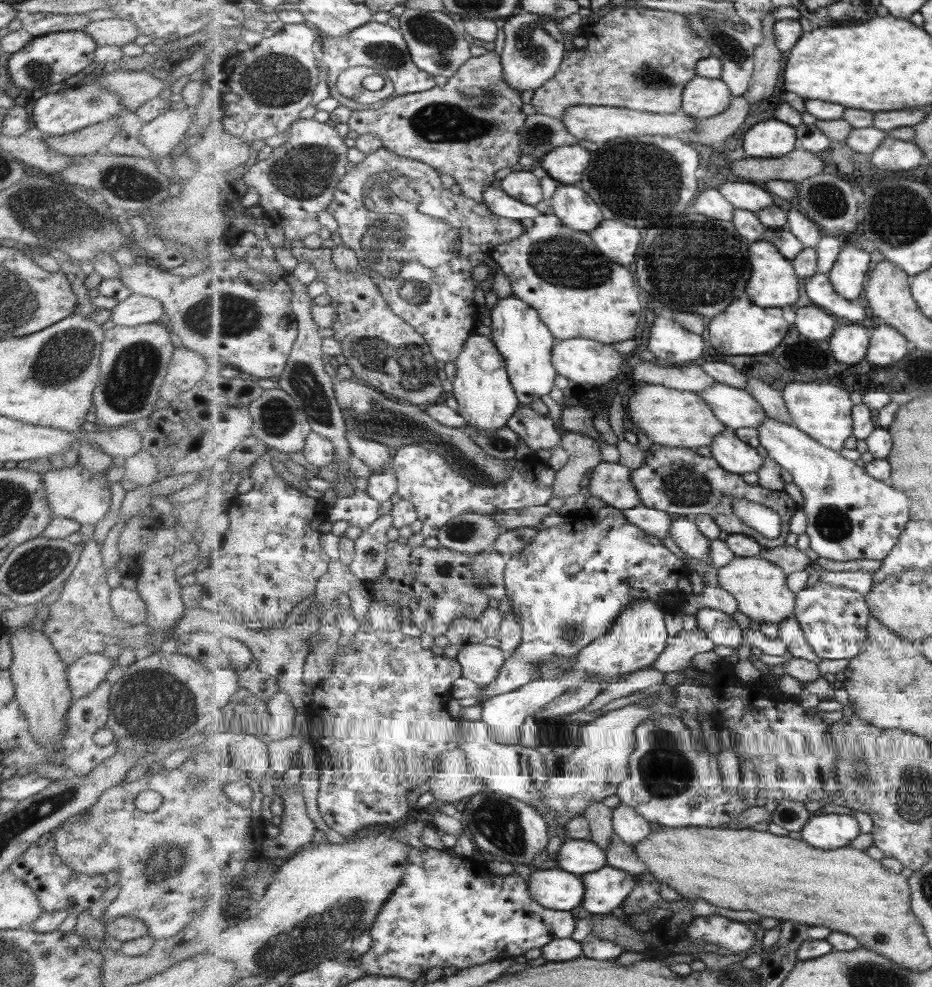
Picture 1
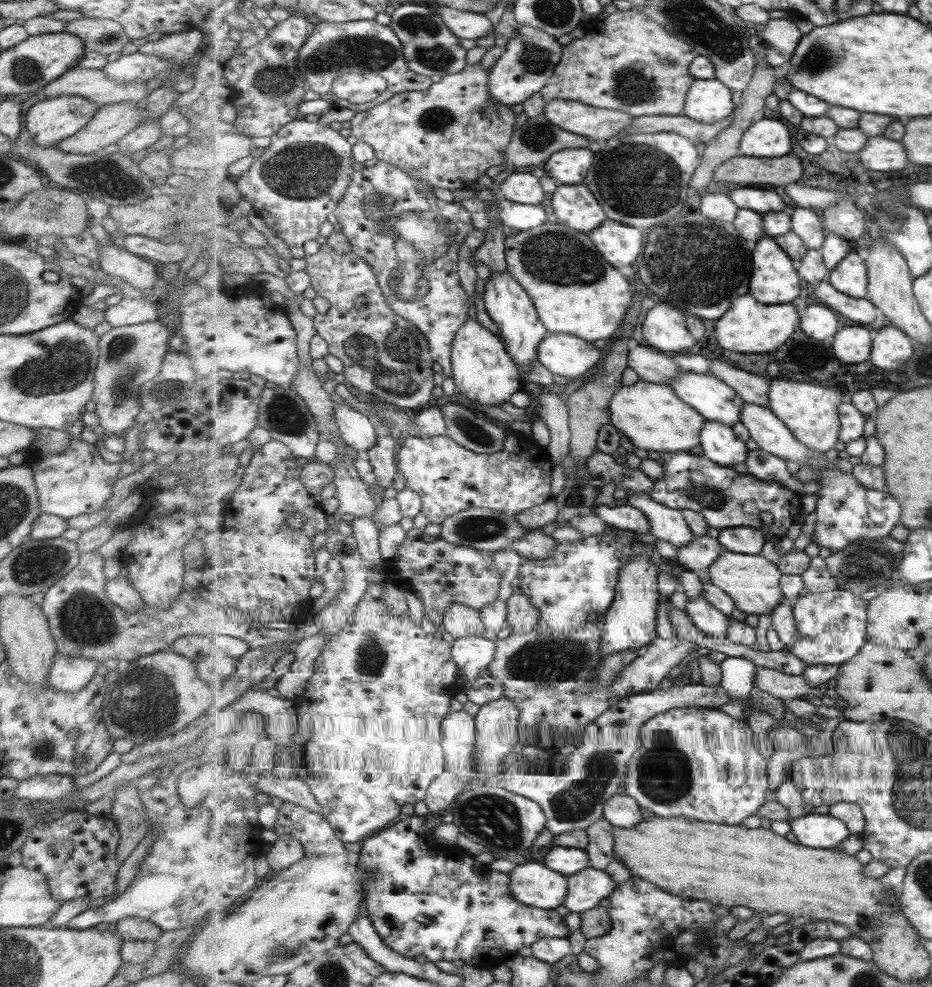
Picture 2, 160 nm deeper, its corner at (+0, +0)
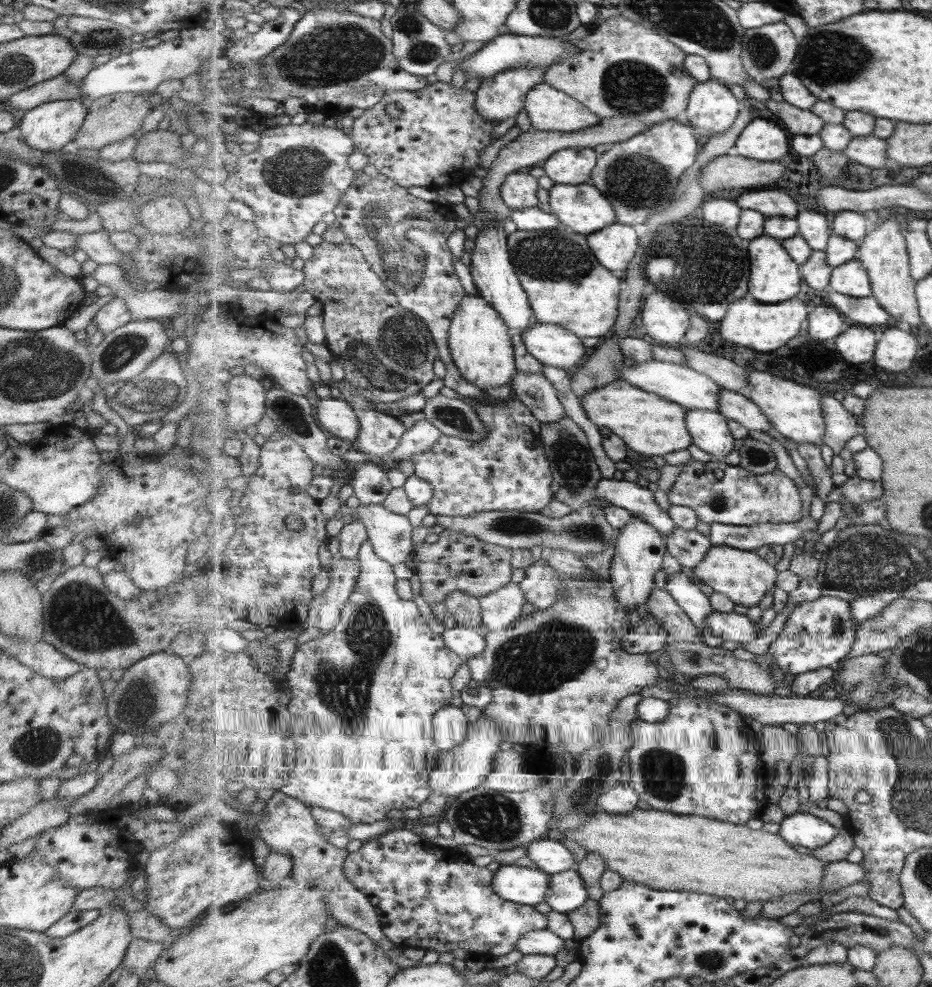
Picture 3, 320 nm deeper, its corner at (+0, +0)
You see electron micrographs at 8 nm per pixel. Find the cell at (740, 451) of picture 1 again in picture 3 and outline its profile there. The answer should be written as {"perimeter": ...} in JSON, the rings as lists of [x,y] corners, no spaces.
{"perimeter":[[[688,409],[687,428],[692,442],[707,452],[713,459],[723,460],[735,446],[735,437],[731,432],[728,418],[714,410]]]}

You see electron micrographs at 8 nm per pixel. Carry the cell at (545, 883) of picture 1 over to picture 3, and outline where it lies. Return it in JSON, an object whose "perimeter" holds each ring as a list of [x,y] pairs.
{"perimeter":[[[500,865],[494,872],[492,887],[505,900],[533,906],[544,901],[550,889],[550,875],[539,868]]]}

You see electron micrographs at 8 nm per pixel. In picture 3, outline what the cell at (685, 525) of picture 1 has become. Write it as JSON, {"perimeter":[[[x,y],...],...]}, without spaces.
{"perimeter":[[[601,479],[596,486],[595,494],[596,498],[606,500],[612,505],[626,508],[629,512],[632,512],[633,515],[640,516],[641,519],[654,524],[655,528],[658,528],[659,532],[662,532],[664,538],[667,538],[677,528],[668,511],[665,512],[661,510],[659,504],[655,502],[653,491],[645,487],[641,481],[628,482],[624,479]]]}

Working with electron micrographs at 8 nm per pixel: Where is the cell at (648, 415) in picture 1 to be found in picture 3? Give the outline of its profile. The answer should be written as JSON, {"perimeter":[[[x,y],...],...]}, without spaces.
{"perimeter":[[[617,379],[603,388],[596,388],[582,398],[587,416],[601,428],[608,428],[624,439],[625,444],[641,455],[663,456],[689,448],[692,436],[687,428],[687,409],[658,394],[633,386],[626,380]]]}

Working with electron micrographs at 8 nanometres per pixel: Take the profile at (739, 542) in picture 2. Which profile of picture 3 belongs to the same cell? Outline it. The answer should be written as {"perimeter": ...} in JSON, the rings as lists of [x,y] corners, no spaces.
{"perimeter":[[[808,515],[793,523],[763,523],[753,526],[730,525],[722,522],[710,524],[710,539],[714,546],[728,546],[731,548],[756,551],[761,546],[779,544],[785,546],[803,538],[805,532],[815,532],[819,528],[819,521]]]}

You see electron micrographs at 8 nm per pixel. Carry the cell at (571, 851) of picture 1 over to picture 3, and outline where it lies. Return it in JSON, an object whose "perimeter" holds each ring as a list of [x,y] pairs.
{"perimeter":[[[546,837],[527,845],[527,856],[536,866],[549,875],[576,868],[574,853],[562,841]]]}

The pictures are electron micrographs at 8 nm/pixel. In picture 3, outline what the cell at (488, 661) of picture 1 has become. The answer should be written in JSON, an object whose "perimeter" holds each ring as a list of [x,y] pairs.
{"perimeter":[[[452,627],[442,632],[441,639],[446,642],[455,654],[465,657],[467,660],[479,656],[487,650],[486,636],[481,636],[478,629],[469,627]]]}

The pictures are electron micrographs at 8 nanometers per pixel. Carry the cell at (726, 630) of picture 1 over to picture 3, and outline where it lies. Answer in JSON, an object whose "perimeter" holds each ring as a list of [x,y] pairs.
{"perimeter":[[[683,572],[668,575],[666,589],[696,626],[707,631],[706,618],[714,609],[710,597]]]}

